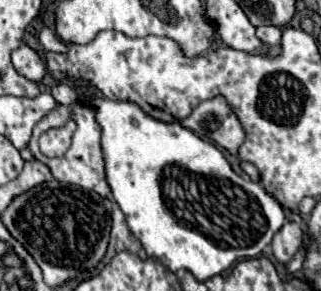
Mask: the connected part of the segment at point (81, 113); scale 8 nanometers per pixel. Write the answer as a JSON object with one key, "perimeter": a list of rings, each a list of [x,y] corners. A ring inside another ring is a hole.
{"perimeter":[[[77,101],[77,103],[73,103],[73,105],[57,105],[53,111],[49,111],[49,113],[35,125],[33,135],[31,135],[29,143],[27,143],[27,149],[33,153],[35,159],[39,159],[41,163],[45,163],[45,165],[51,169],[51,173],[53,173],[53,177],[55,177],[57,181],[73,183],[73,185],[79,185],[79,187],[83,187],[83,189],[97,191],[97,193],[103,195],[103,197],[109,197],[111,189],[109,189],[109,185],[107,185],[107,181],[105,181],[105,165],[103,165],[103,153],[101,153],[99,141],[101,141],[101,127],[99,127],[99,123],[95,121],[95,109],[93,109],[91,105],[87,105],[87,103],[83,103],[83,101]],[[69,119],[73,119],[73,121],[77,123],[77,129],[73,131],[71,147],[69,147],[67,153],[65,153],[63,157],[59,157],[59,159],[45,157],[45,155],[39,151],[39,145],[37,145],[39,135],[45,133],[47,129],[63,127]]]}

